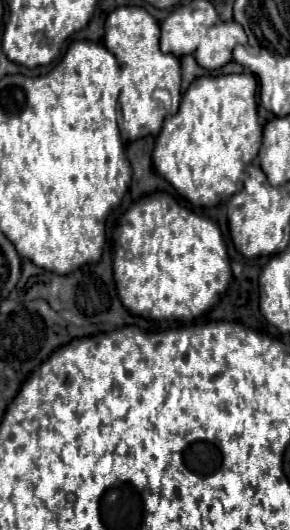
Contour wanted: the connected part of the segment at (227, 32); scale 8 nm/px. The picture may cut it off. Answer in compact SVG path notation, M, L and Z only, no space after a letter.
M218 19L198 41L198 49L194 53L196 63L204 69L220 69L232 59L232 49L236 45L246 45L246 33L236 25L236 21Z

